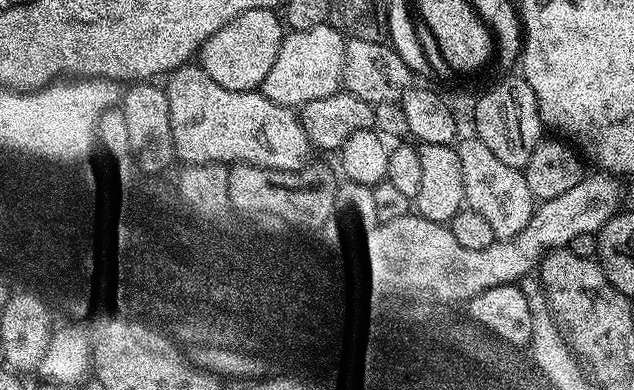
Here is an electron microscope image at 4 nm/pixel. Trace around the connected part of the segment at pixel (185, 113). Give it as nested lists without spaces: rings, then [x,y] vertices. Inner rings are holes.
[[[189,62],[183,68],[175,68],[167,77],[164,93],[170,106],[170,130],[176,147],[175,155],[190,164],[226,164],[233,162],[255,164],[260,168],[275,168],[277,171],[295,170],[305,163],[310,145],[300,125],[299,115],[291,108],[270,102],[263,92],[239,92],[218,86],[203,68]]]

